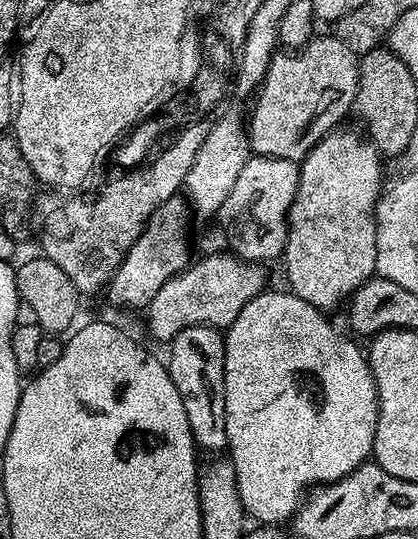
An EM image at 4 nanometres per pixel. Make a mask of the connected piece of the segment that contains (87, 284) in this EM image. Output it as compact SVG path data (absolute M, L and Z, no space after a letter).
M197 122L193 126L187 128L187 136L183 136L183 140L175 142L175 148L167 148L167 156L163 156L163 160L159 160L159 164L154 166L145 166L144 168L132 167L131 180L111 180L103 188L103 193L96 198L95 201L83 200L80 204L51 204L39 216L39 244L42 255L46 256L48 260L57 262L57 266L61 266L61 270L65 270L65 275L69 277L69 282L73 282L73 286L77 286L77 290L81 294L87 292L95 292L106 289L107 285L111 283L112 276L115 275L116 270L123 265L123 259L127 256L127 251L133 246L133 242L137 242L137 238L143 233L143 226L146 224L156 210L166 202L169 197L176 195L186 185L187 175L193 166L193 158L197 158L197 150L201 150L201 142L205 142L207 137L208 125L203 122Z

